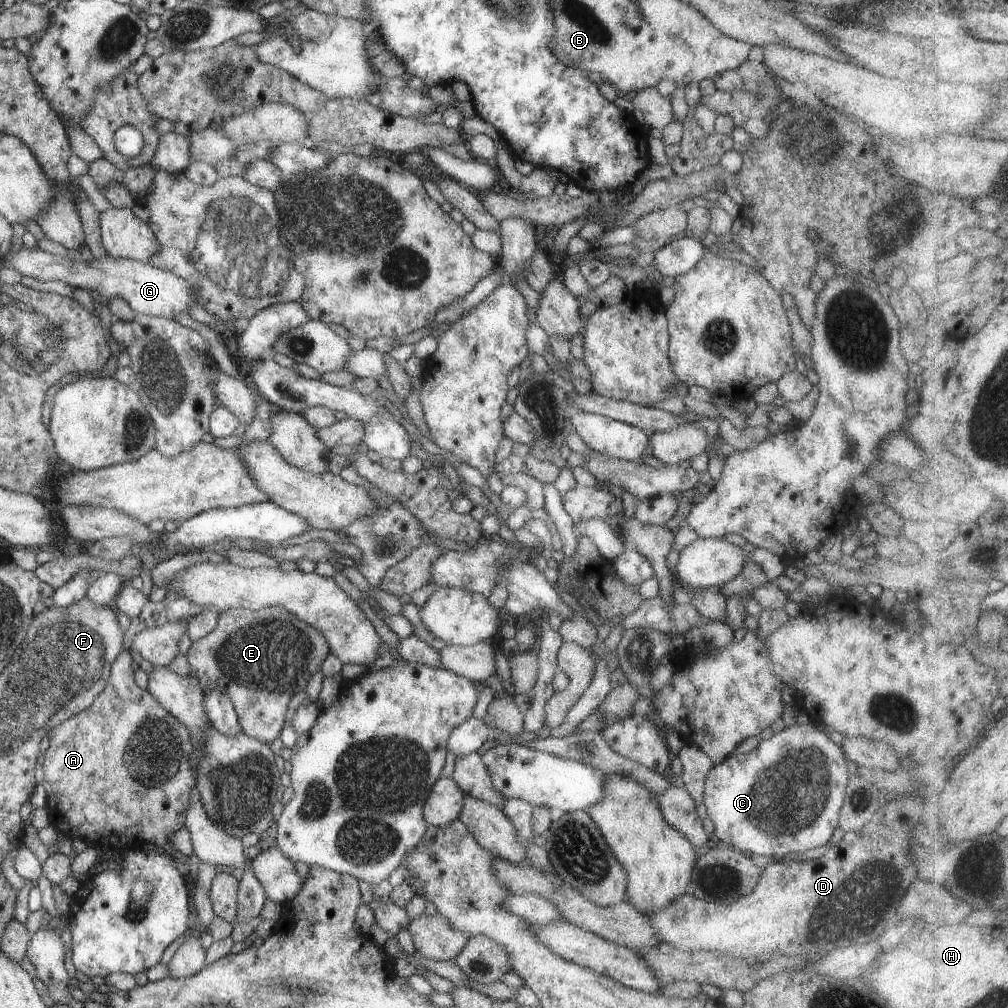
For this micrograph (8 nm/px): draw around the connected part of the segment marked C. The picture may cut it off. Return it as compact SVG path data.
M810 721L807 724L794 723L789 727L785 727L781 732L773 733L767 739L763 739L755 748L747 753L739 753L725 757L719 764L712 765L707 771L704 780L704 789L702 792L702 803L706 808L706 822L711 825L711 831L714 832L718 840L731 844L731 847L742 853L763 854L763 856L773 857L774 855L783 855L791 852L802 852L823 846L829 840L831 832L838 826L838 810L841 806L844 790L849 780L848 771L845 768L844 752L840 746L835 745L826 735L824 731L817 729L816 724Z

